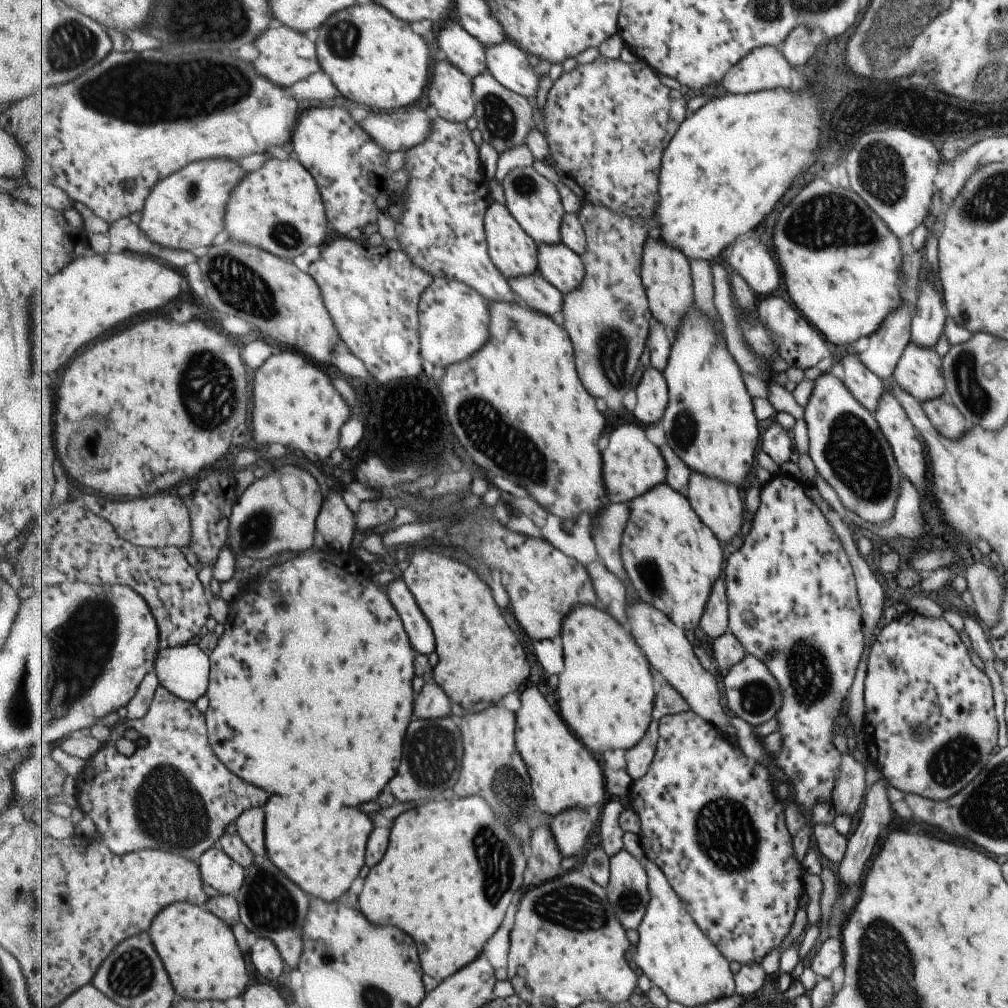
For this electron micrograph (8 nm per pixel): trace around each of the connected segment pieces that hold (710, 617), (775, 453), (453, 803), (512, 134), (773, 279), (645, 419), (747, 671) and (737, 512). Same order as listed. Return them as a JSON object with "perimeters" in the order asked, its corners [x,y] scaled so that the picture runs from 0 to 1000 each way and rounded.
{"perimeters":[[[[715,573],[709,577],[694,623],[707,635],[715,633],[717,629],[724,626],[724,596],[720,577]]],[[[770,417],[759,425],[757,440],[754,442],[773,462],[781,460],[785,456],[785,450],[789,447],[788,438],[786,433],[783,433],[782,424],[777,420],[773,421]]],[[[469,790],[469,792],[453,792],[453,794],[438,794],[438,796],[430,794],[430,796],[420,798],[418,800],[418,806],[416,804],[400,806],[392,813],[392,819],[390,819],[387,829],[388,837],[386,837],[386,843],[384,843],[380,855],[376,859],[368,861],[368,867],[362,873],[362,881],[360,881],[355,889],[355,898],[358,905],[364,909],[366,915],[370,915],[374,919],[396,919],[398,923],[402,923],[408,929],[412,929],[421,966],[432,970],[436,975],[440,974],[443,970],[450,968],[455,962],[470,955],[481,944],[485,933],[489,932],[489,929],[495,923],[495,919],[499,917],[501,907],[503,907],[503,901],[507,899],[507,893],[509,893],[511,885],[519,877],[519,865],[523,861],[523,853],[521,853],[521,847],[519,847],[519,841],[517,841],[515,833],[511,833],[505,827],[505,823],[501,821],[501,817],[493,813],[493,810],[491,810],[489,802],[483,798],[483,794],[479,794],[475,790]]],[[[484,70],[475,73],[475,75],[469,79],[471,82],[470,99],[473,101],[470,117],[474,122],[473,127],[478,133],[478,139],[489,146],[493,153],[503,151],[503,149],[509,147],[509,145],[523,143],[523,135],[525,135],[525,131],[531,129],[531,115],[529,115],[529,107],[527,107],[525,99],[523,99],[521,95],[517,95],[505,89],[505,87],[497,83],[497,81]]],[[[739,236],[727,242],[723,255],[724,263],[739,276],[739,280],[754,296],[763,296],[775,284],[775,268],[770,252],[755,240]]],[[[644,363],[631,385],[631,395],[627,410],[634,419],[642,423],[657,419],[665,401],[665,385],[660,371]]],[[[742,650],[737,657],[727,661],[718,672],[718,681],[721,702],[729,708],[729,711],[737,712],[737,715],[743,716],[747,721],[770,712],[779,696],[771,673],[761,659],[749,651]]],[[[687,468],[683,489],[680,492],[685,496],[685,500],[688,501],[693,514],[707,526],[715,540],[723,540],[729,530],[733,530],[732,533],[738,533],[735,522],[739,518],[737,516],[739,498],[735,494],[735,486],[733,486],[732,482],[717,478],[717,476],[709,476],[705,472],[695,470],[695,468]]]]}

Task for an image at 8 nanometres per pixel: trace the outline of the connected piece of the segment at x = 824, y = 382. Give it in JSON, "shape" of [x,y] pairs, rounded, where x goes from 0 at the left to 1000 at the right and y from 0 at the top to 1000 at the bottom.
{"shape":[[[823,369],[807,378],[807,389],[795,409],[803,434],[801,450],[836,504],[865,521],[884,514],[895,472],[865,411]]]}

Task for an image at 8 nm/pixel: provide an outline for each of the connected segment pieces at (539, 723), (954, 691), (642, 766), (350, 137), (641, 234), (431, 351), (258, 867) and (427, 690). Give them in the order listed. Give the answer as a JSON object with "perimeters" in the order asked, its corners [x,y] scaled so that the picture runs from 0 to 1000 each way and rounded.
{"perimeters":[[[[533,681],[523,683],[517,690],[517,696],[519,696],[519,700],[513,706],[513,742],[527,766],[534,804],[550,811],[557,806],[566,804],[566,802],[580,802],[580,804],[588,805],[588,802],[592,802],[590,798],[596,800],[602,784],[600,784],[600,770],[598,770],[598,764],[596,764],[596,758],[592,756],[592,752],[566,728],[564,720],[559,716],[555,706],[549,704],[545,694],[537,688],[537,685]]],[[[899,607],[895,611],[890,610],[885,617],[875,617],[869,625],[860,649],[856,679],[855,696],[857,708],[855,711],[855,732],[859,742],[859,750],[867,762],[880,772],[883,780],[896,788],[910,788],[914,792],[930,796],[940,794],[945,788],[952,786],[971,768],[971,764],[977,760],[981,748],[989,743],[989,714],[985,703],[983,679],[976,667],[965,661],[949,627],[935,612],[920,613],[909,608]]],[[[648,714],[640,732],[630,742],[621,745],[622,767],[629,776],[638,773],[645,766],[655,732],[655,714]]],[[[311,105],[303,109],[297,117],[291,143],[297,159],[305,163],[305,167],[316,175],[316,183],[320,183],[320,202],[329,228],[340,235],[356,234],[361,237],[359,231],[362,224],[373,222],[374,212],[378,210],[370,200],[375,193],[372,188],[366,188],[366,192],[372,192],[368,200],[362,196],[362,171],[366,173],[366,179],[372,175],[382,179],[380,173],[384,171],[384,157],[388,151],[382,151],[376,143],[372,143],[342,107],[333,105]]],[[[583,199],[578,202],[575,217],[583,239],[583,250],[577,254],[581,274],[570,290],[560,294],[557,319],[569,342],[570,354],[574,357],[574,369],[578,369],[578,381],[582,381],[586,389],[590,389],[590,395],[598,395],[600,399],[604,399],[606,407],[615,407],[618,395],[628,387],[628,373],[634,365],[634,357],[645,333],[644,321],[646,315],[649,315],[637,280],[637,262],[642,238],[654,226],[654,222],[650,216],[636,218],[622,212],[610,212],[598,202]]],[[[432,277],[420,292],[417,302],[417,345],[420,349],[420,357],[430,363],[438,363],[442,366],[451,359],[463,357],[463,351],[471,353],[471,349],[477,347],[479,341],[483,341],[487,335],[487,305],[487,300],[466,283],[452,277]]],[[[254,850],[246,862],[243,877],[234,888],[239,903],[239,915],[248,925],[269,931],[280,945],[283,955],[293,962],[301,947],[301,921],[309,899],[308,889],[293,875],[289,875],[279,861],[266,850]]],[[[424,678],[412,694],[412,710],[420,713],[438,713],[448,710],[447,695],[434,679]]]]}

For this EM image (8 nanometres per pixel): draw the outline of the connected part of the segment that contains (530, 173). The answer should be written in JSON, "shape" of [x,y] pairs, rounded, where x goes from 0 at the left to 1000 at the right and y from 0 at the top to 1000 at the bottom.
{"shape":[[[516,166],[507,169],[498,186],[505,210],[511,214],[511,218],[517,222],[517,226],[533,240],[534,244],[557,242],[558,222],[562,216],[562,211],[559,200],[557,200],[557,192],[547,179],[543,179],[531,167]]]}

